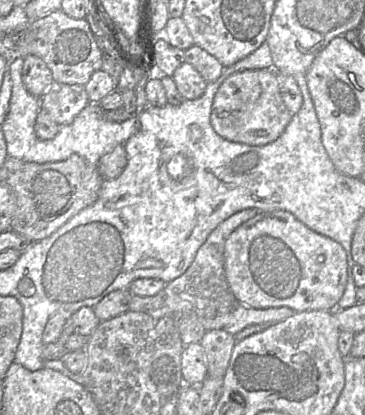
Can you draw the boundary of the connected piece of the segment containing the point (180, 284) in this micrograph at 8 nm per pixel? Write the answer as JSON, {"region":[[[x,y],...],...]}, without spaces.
{"region":[[[247,208],[238,211],[221,222],[201,245],[189,268],[153,296],[132,295],[129,311],[142,312],[155,321],[171,317],[179,331],[184,346],[198,343],[212,329],[221,329],[236,335],[244,328],[268,322],[280,322],[292,316],[294,311],[286,306],[255,309],[240,303],[233,295],[225,276],[224,248],[229,235],[241,224],[253,218],[259,210]]]}

